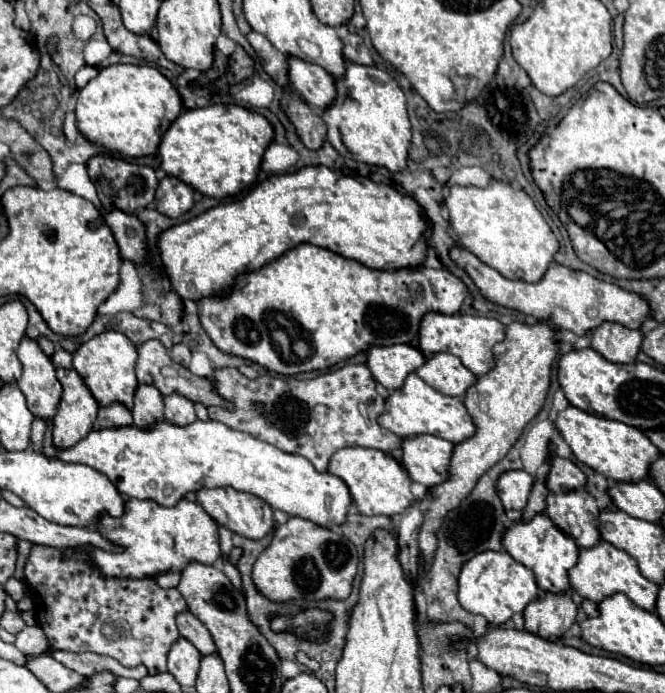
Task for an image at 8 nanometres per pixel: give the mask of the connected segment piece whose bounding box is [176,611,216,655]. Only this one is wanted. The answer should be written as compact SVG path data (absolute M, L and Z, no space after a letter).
M182 611L176 615L176 625L178 631L184 639L188 639L202 655L210 655L216 653L216 645L212 641L210 631L190 613L190 611Z

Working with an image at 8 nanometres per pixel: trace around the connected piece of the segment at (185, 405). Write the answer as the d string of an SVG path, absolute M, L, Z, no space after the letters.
M172 393L164 397L164 419L174 423L174 425L186 425L186 423L194 423L196 419L196 411L190 399L186 399L180 393Z

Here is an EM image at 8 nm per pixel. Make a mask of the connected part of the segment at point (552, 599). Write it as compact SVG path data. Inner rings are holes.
M544 593L524 609L526 631L538 637L562 637L576 623L578 605L570 593Z

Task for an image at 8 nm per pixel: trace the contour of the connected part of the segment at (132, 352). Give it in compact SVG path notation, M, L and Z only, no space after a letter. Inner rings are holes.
M104 331L92 337L90 341L82 343L74 351L74 369L82 375L84 383L88 385L88 389L92 391L92 395L100 405L118 401L126 403L126 407L132 407L132 397L138 387L134 365L136 365L136 347L120 331Z

